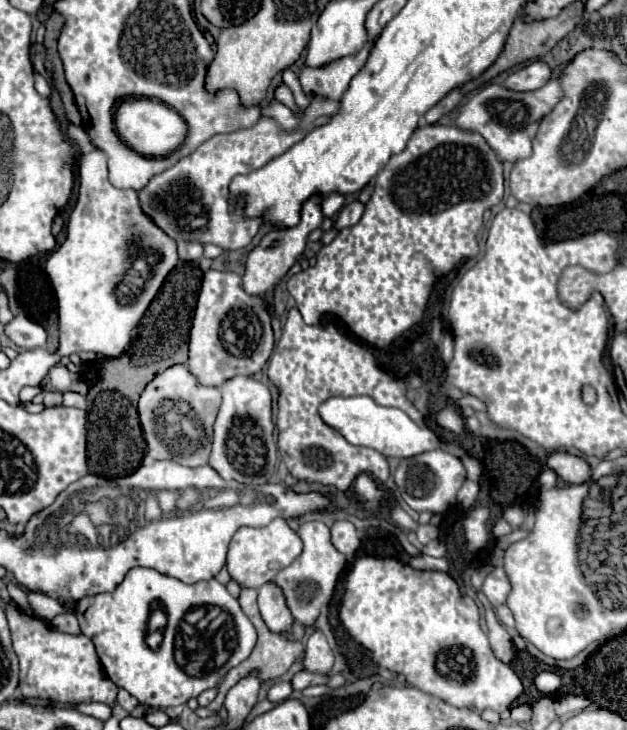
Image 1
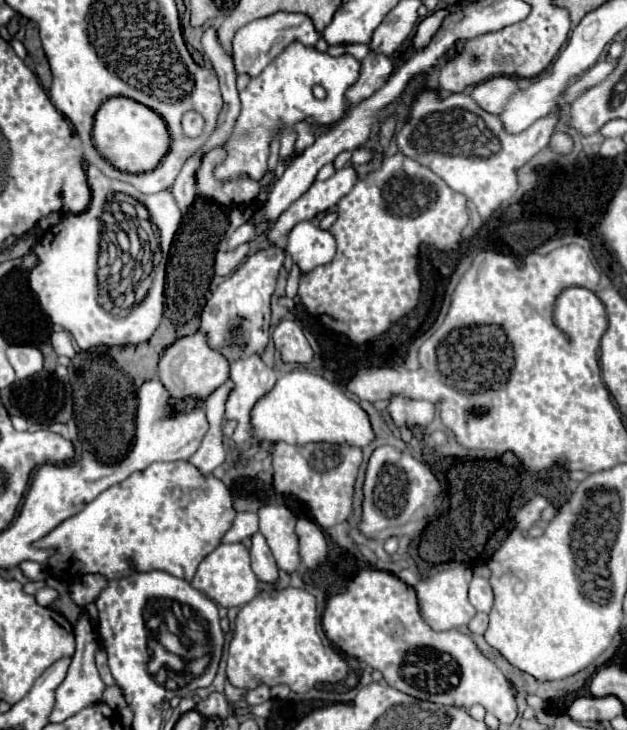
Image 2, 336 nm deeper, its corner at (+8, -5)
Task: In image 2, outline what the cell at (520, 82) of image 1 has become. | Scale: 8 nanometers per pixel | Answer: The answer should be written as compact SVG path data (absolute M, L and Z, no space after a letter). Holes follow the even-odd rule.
M491 77L489 81L475 85L471 97L483 111L499 115L499 111L503 111L503 103L507 103L515 91L519 91L519 85L511 77Z

